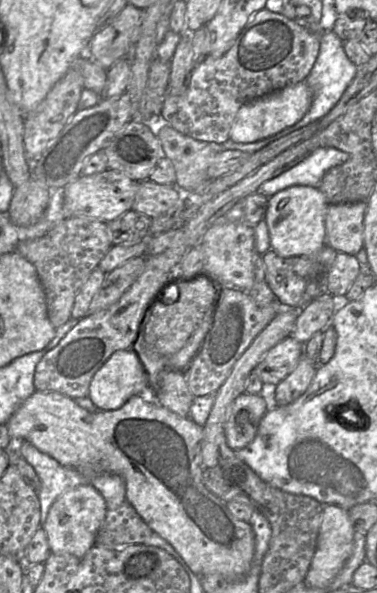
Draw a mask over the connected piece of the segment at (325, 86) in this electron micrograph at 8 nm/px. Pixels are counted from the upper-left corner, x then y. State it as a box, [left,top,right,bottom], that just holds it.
[221,31,358,154]

